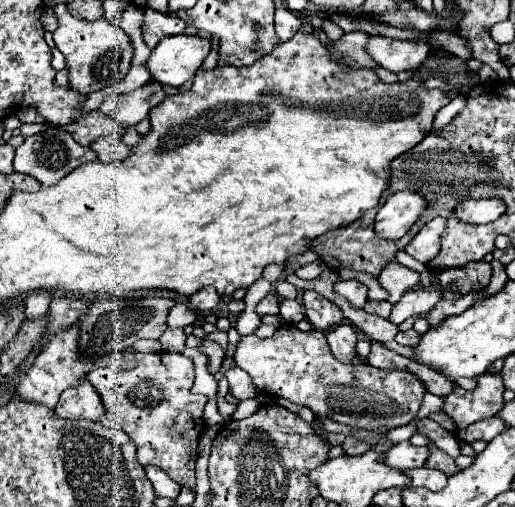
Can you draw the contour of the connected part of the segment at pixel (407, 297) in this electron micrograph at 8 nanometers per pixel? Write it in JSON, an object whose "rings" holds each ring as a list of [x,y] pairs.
{"rings":[[[405,250],[397,252],[397,260],[399,260],[399,264],[403,264],[411,270],[417,270],[421,274],[421,282],[419,282],[419,290],[407,290],[401,296],[401,300],[393,306],[393,312],[389,316],[389,320],[393,324],[401,324],[403,320],[407,320],[411,316],[429,312],[443,298],[441,286],[433,282],[433,274],[425,264],[413,260]]]}

